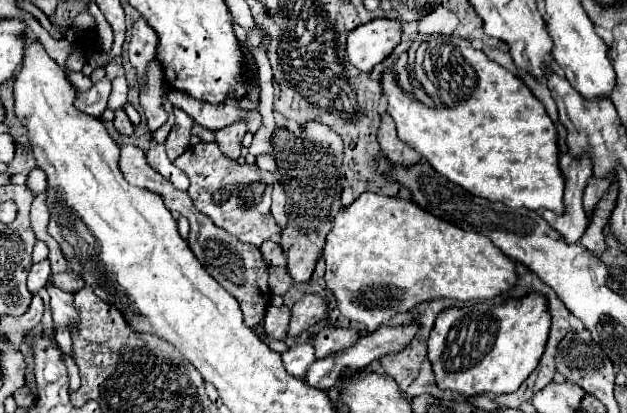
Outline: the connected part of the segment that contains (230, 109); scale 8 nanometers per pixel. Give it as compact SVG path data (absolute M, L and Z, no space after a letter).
M169 91L167 95L169 103L181 111L185 111L197 125L209 129L209 131L219 131L221 127L227 127L231 123L243 121L251 133L255 133L263 123L259 111L243 109L237 103L223 103L223 105L207 105L201 103L187 93L181 91Z

